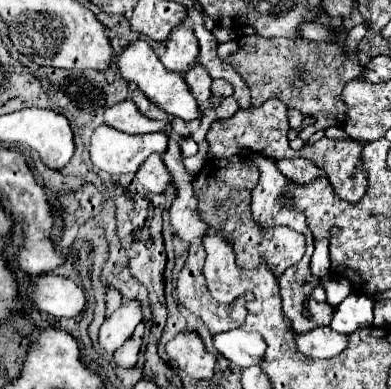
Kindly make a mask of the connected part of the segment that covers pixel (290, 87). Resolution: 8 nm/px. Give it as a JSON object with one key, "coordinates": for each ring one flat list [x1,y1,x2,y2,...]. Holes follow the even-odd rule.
{"coordinates":[[238,36,226,44,218,44,218,56,228,62,248,84,252,92,252,106,264,104,268,98,280,98,288,108,300,110,304,118,314,118,314,124,304,126,298,138,308,142,318,130,328,126,340,126,344,120,344,104,340,92,346,82,360,78,362,64,356,54,344,58,342,46,336,42,310,42,304,38,262,38],[304,66,306,76,300,80,296,68]]}

